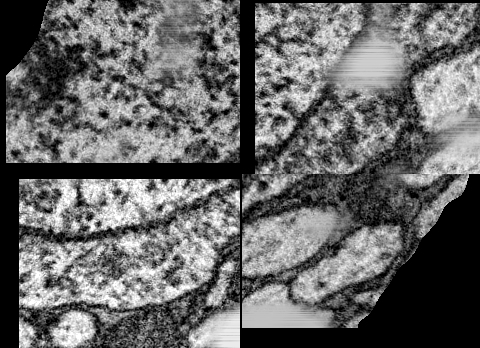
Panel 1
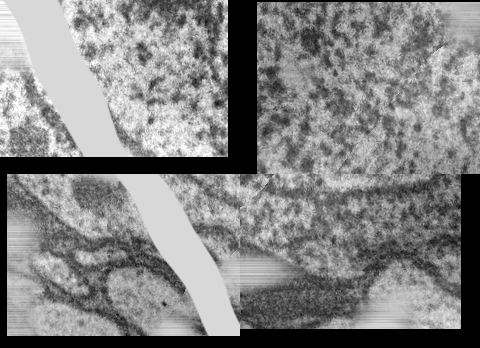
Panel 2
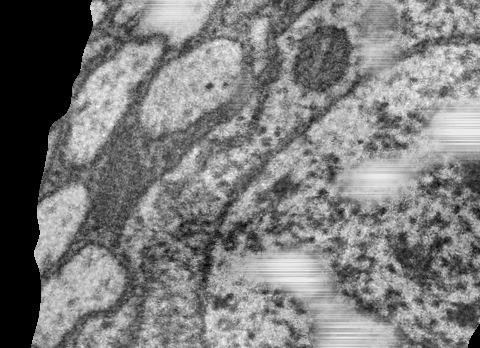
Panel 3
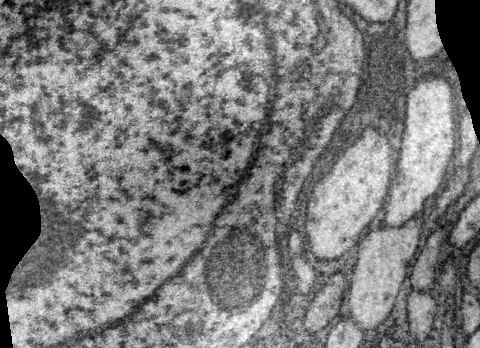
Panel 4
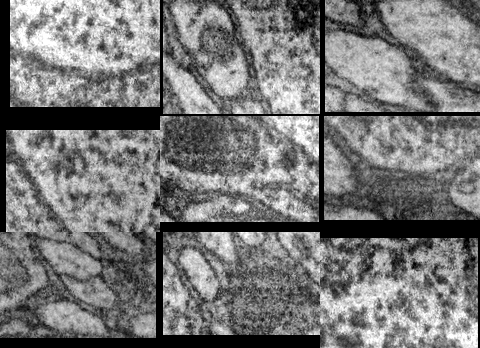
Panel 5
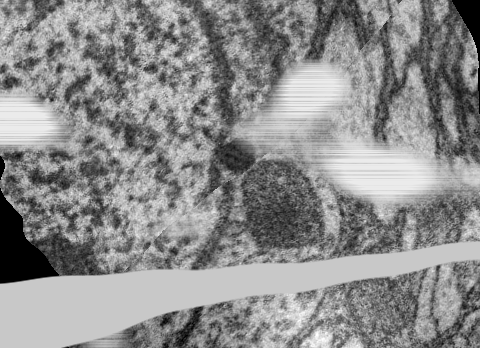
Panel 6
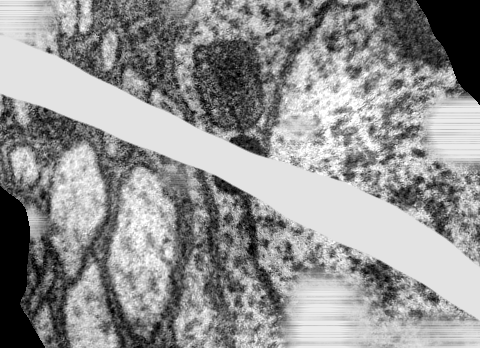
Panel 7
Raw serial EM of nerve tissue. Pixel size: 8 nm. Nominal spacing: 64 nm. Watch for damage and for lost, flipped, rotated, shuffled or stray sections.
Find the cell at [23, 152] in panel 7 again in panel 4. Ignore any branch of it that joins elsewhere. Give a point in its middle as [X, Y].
[422, 308]

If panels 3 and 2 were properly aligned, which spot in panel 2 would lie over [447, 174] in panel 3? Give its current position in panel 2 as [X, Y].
[197, 13]

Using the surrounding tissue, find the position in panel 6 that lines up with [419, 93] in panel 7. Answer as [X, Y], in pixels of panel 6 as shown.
[71, 216]

